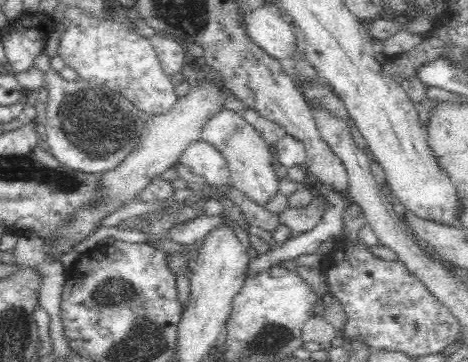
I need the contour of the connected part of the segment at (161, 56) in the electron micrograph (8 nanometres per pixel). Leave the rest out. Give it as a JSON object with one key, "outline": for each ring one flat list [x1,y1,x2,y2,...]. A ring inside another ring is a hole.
{"outline":[[156,34,149,41,163,75,171,78,174,74,180,73,183,64,189,60,185,45,161,34]]}

